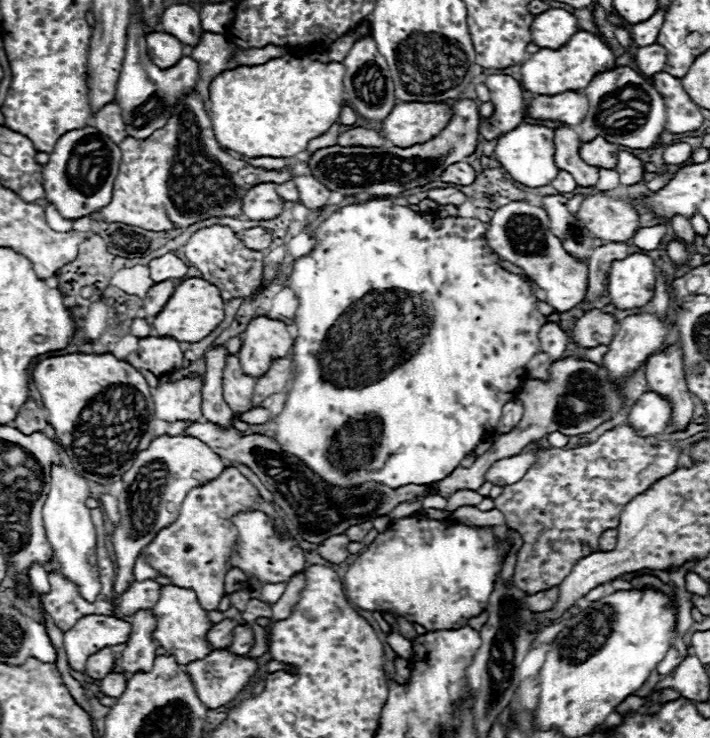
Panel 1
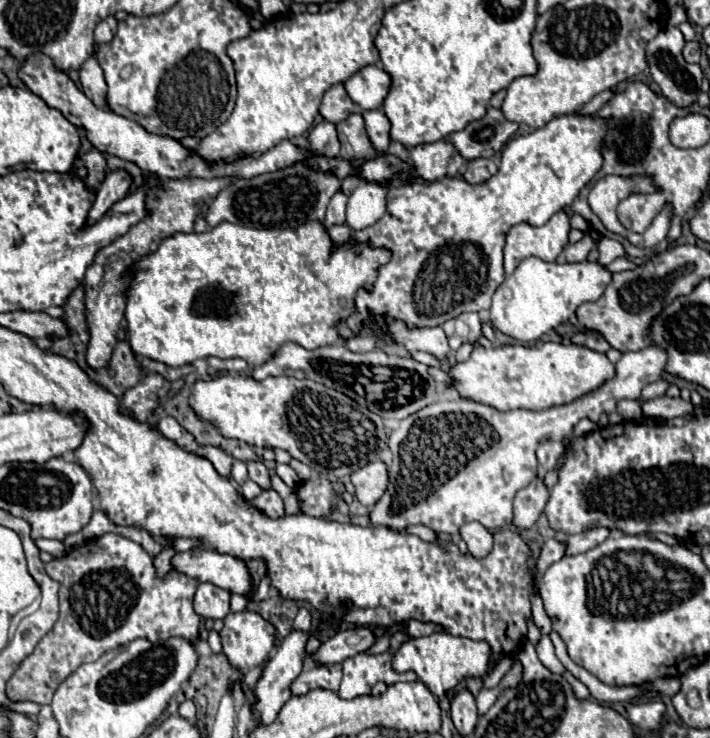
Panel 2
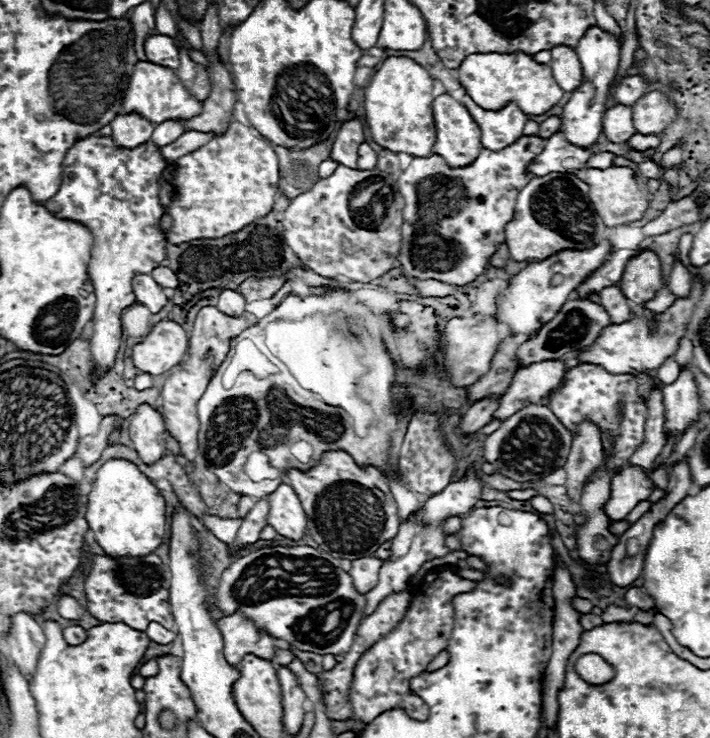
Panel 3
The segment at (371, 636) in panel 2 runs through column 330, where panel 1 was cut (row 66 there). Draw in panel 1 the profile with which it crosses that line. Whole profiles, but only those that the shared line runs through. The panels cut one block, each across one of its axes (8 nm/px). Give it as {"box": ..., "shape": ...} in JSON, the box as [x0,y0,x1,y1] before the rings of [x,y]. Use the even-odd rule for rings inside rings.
{"box":[634,44,666,76],"shape":[[[652,44],[652,46],[642,46],[636,50],[634,60],[638,64],[638,72],[642,76],[654,76],[658,72],[664,70],[664,62],[666,62],[666,50],[660,44]]]}

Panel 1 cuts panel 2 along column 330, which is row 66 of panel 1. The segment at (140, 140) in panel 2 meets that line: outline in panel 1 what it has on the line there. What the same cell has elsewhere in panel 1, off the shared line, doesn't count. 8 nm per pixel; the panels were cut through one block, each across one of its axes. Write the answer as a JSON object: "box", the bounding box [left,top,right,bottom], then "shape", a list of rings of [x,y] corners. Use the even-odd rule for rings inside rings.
{"box":[146,32,184,68],"shape":[[[150,32],[146,38],[148,56],[158,68],[170,68],[182,58],[184,44],[166,32]]]}

